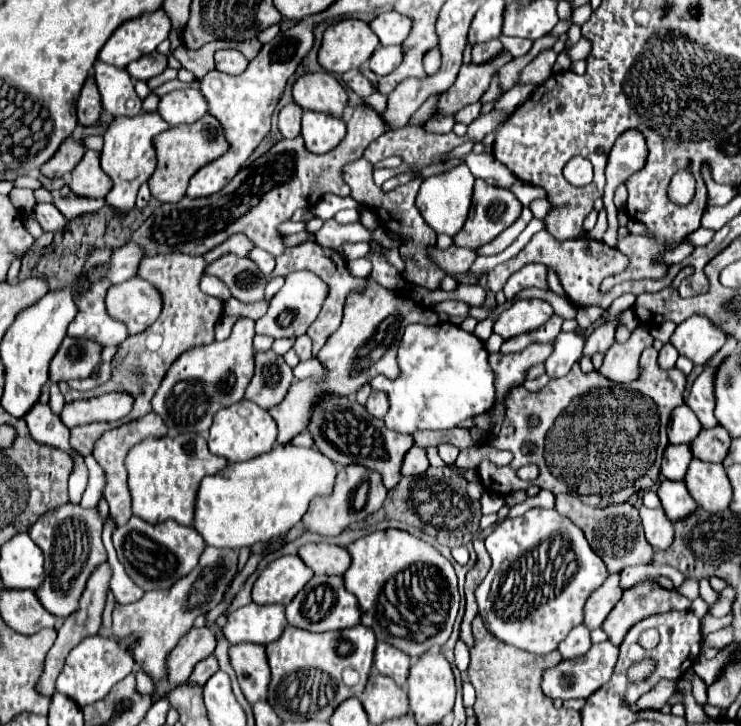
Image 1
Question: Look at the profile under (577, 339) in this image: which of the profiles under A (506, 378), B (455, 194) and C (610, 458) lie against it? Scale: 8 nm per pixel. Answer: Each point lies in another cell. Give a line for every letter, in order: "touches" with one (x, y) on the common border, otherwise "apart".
A: touches (549, 353)
B: apart
C: touches (565, 374)

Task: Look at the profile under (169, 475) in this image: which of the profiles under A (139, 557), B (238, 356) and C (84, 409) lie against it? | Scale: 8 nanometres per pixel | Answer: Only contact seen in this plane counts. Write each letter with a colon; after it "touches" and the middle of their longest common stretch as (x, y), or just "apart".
A: touches (161, 522)
B: touches (186, 432)
C: apart

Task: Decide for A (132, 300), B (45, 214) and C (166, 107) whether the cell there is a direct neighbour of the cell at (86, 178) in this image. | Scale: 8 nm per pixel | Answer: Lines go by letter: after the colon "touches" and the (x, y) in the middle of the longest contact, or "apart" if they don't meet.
A: apart
B: apart
C: apart

